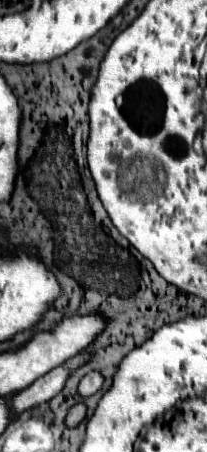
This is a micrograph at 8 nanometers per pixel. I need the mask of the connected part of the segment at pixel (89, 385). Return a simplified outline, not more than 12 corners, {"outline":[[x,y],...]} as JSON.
{"outline":[[90,371],[82,377],[78,393],[94,395],[104,385],[100,371]]}

